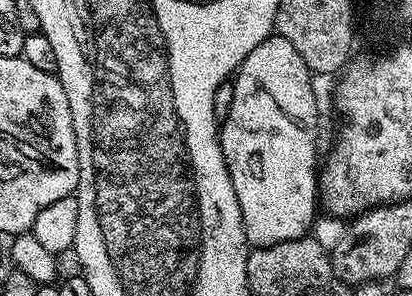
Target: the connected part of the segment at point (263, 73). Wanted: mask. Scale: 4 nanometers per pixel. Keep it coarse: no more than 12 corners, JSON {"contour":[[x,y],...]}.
{"contour":[[276,32],[238,65],[222,155],[251,247],[316,217],[312,72]]}

